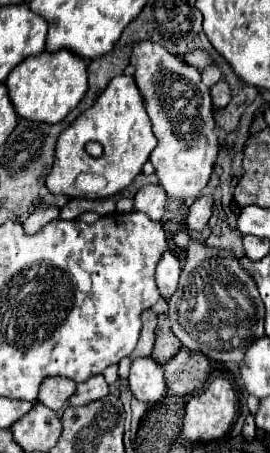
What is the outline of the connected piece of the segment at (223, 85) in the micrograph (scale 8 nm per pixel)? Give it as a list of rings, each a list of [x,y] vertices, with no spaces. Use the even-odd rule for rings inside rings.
[[[220,79],[216,85],[210,87],[210,97],[212,97],[214,111],[224,109],[230,103],[230,85],[224,79]]]

